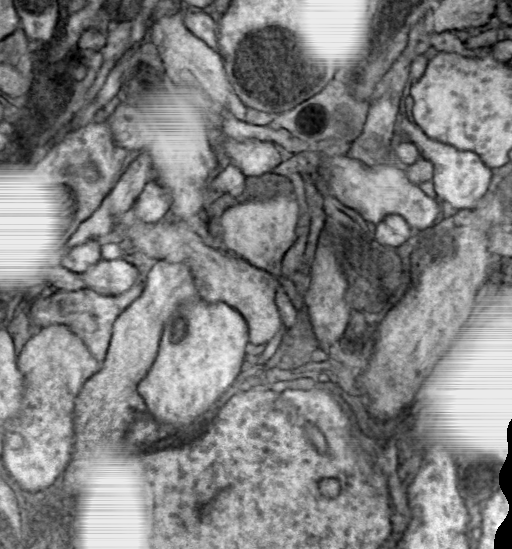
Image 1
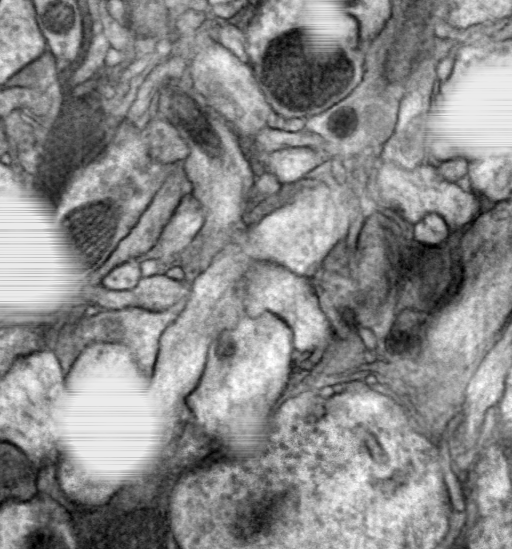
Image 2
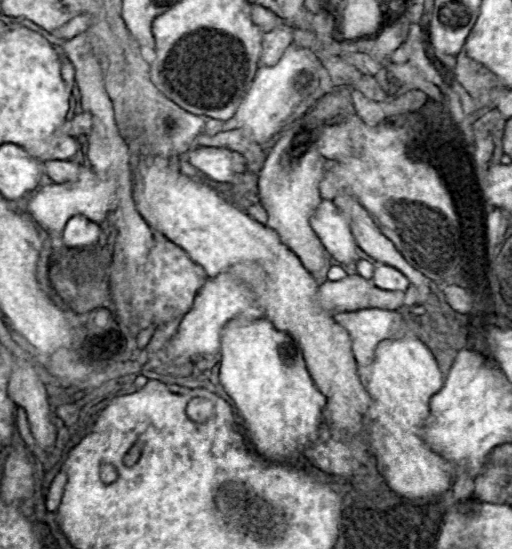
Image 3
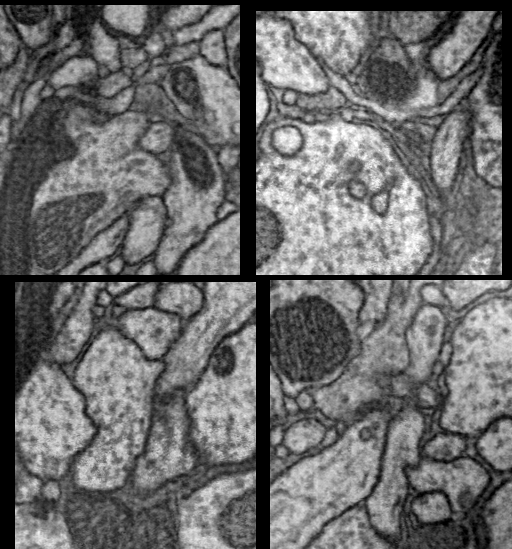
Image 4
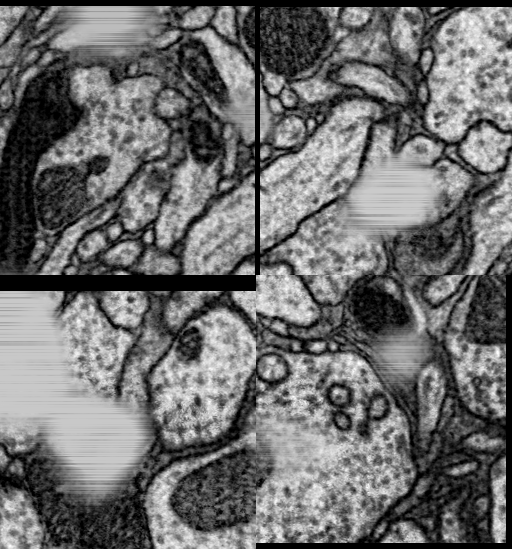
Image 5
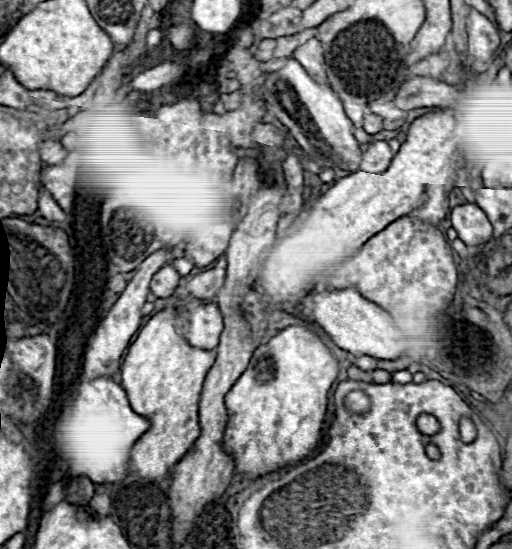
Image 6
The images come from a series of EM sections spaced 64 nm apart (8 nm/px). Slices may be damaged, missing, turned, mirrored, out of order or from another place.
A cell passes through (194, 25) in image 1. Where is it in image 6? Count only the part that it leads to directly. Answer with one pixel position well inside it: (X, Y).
(309, 56)

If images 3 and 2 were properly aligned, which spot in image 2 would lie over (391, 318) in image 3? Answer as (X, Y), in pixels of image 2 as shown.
(120, 318)

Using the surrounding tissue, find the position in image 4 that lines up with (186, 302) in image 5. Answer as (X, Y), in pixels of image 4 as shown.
(217, 327)

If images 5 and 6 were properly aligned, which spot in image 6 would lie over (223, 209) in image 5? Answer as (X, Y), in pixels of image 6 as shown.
(293, 235)

